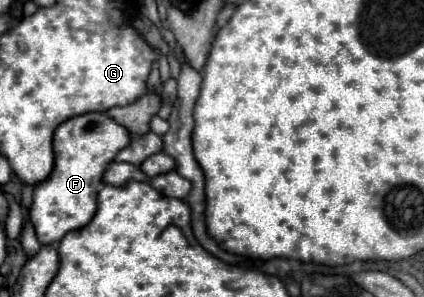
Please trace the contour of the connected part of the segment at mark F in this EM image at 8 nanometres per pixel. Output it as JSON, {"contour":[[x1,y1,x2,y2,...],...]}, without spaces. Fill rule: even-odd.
{"contour":[[86,113,64,121,54,131,54,169,42,183,34,185,30,223,42,245,60,241,68,231,82,229,96,213,96,189,108,163,130,143,130,133,104,113]]}

